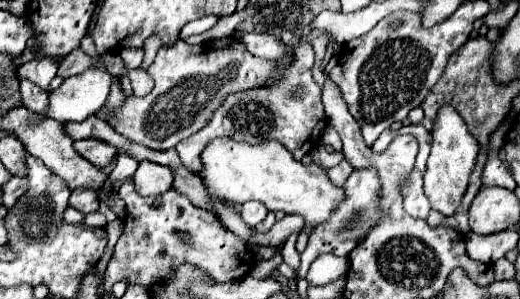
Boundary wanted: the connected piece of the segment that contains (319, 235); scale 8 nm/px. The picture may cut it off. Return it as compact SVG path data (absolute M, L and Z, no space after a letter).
M355 169L349 179L343 185L343 201L341 205L337 205L337 209L333 211L333 217L329 221L325 221L325 225L317 225L317 229L313 231L313 235L309 237L307 249L301 253L301 267L297 271L297 277L305 277L309 271L309 265L321 255L321 253L351 253L351 249L355 245L359 245L359 241L363 241L369 233L369 229L377 223L377 217L381 217L379 209L377 209L377 197L379 197L381 185L379 177L375 175L375 169Z

